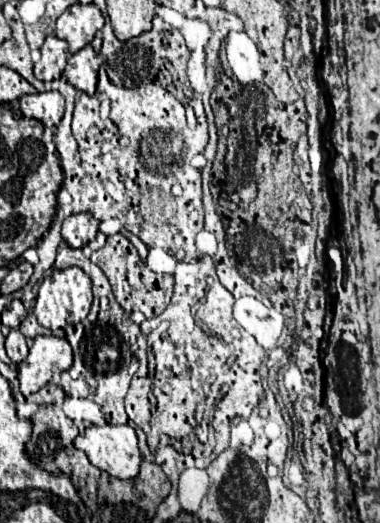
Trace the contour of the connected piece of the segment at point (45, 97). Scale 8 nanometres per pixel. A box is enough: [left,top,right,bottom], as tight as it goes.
[20,92,64,128]

